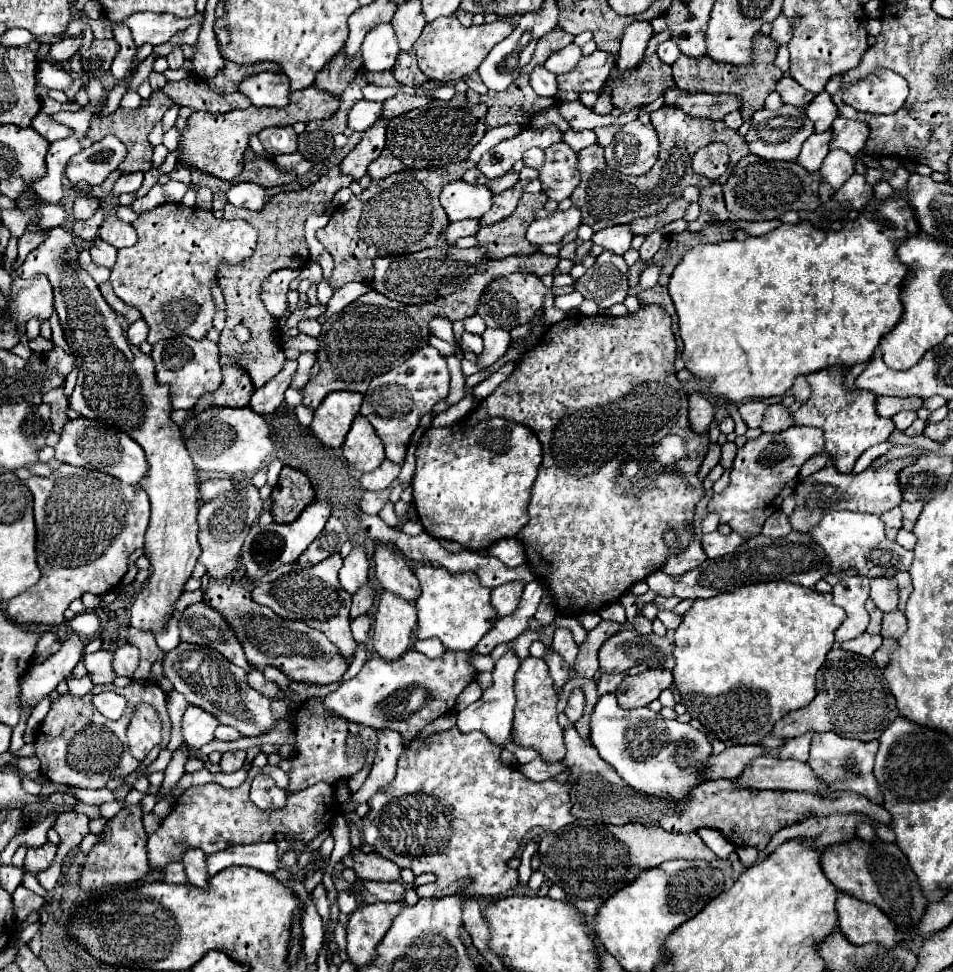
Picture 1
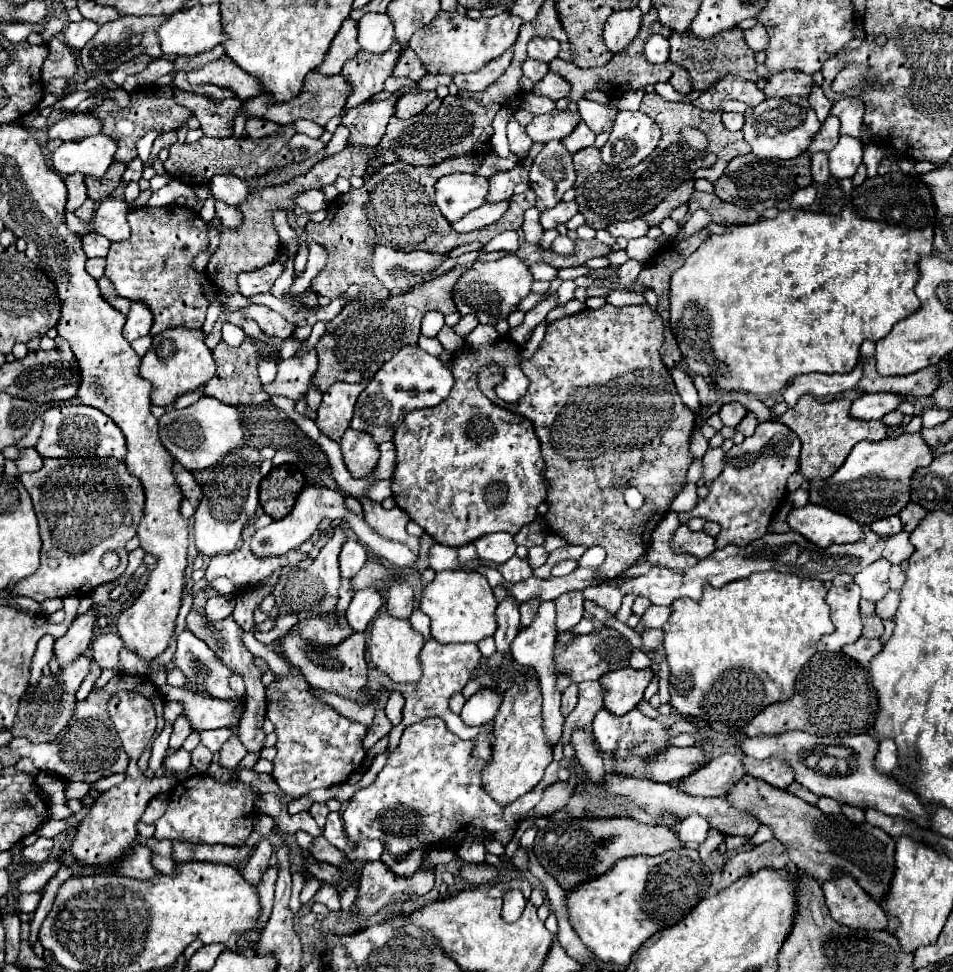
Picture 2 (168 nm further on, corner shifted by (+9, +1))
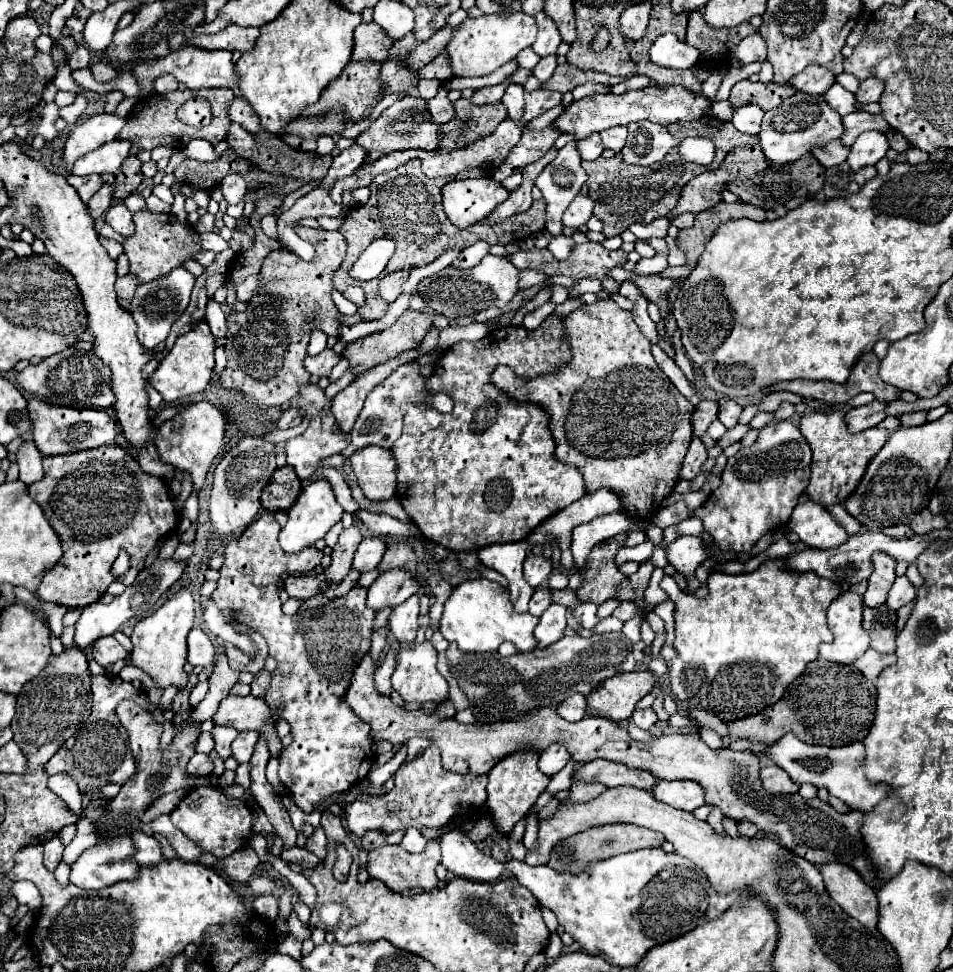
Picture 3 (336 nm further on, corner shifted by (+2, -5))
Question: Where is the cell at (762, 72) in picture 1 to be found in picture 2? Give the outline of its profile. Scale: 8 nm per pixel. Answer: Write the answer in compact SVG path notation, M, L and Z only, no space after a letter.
M731 28L727 32L717 34L715 38L709 40L699 40L695 38L691 32L679 36L673 34L669 38L671 44L671 54L669 54L669 62L675 62L677 66L685 68L693 86L693 92L703 92L709 90L717 80L725 78L727 74L733 76L741 76L745 80L757 82L759 76L755 72L755 52L751 52L751 48L747 48L747 44L743 44L743 30L741 28Z

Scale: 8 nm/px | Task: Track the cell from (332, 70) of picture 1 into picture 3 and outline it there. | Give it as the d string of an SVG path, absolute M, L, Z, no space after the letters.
M374 22L360 24L354 30L354 52L352 60L378 60L384 62L388 58L392 42L382 34L382 28Z

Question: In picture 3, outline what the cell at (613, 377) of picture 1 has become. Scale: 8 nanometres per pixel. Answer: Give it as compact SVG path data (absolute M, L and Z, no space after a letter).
M598 300L596 304L582 306L566 320L566 338L572 344L574 358L568 366L552 374L532 380L520 380L508 366L498 366L492 382L516 400L538 402L550 416L550 430L556 440L556 458L578 466L584 474L586 490L594 492L610 488L624 494L622 508L636 516L636 512L658 512L660 502L672 492L678 482L680 466L692 438L692 412L694 404L672 386L660 366L654 362L648 338L642 336L632 312L622 310L612 300Z

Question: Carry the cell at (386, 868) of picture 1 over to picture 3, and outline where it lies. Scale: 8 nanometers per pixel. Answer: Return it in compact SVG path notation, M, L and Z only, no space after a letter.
M318 826L316 830L314 830L314 834L306 840L306 848L312 852L312 854L316 854L320 860L326 856L326 836L324 836L324 830Z

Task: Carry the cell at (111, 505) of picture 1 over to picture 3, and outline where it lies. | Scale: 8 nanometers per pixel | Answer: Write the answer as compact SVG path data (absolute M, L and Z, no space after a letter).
M100 446L94 450L82 450L82 452L70 452L60 456L44 456L44 478L28 486L30 496L40 504L44 510L50 526L60 536L64 556L62 560L44 576L38 596L46 602L64 604L68 608L84 608L92 602L96 602L106 588L116 580L110 574L110 568L114 560L118 558L120 550L126 550L130 556L130 570L120 576L120 582L130 586L138 572L144 566L146 556L156 548L158 540L166 536L168 532L174 534L178 526L178 518L174 512L174 498L170 494L168 482L156 476L146 474L138 462L120 446Z

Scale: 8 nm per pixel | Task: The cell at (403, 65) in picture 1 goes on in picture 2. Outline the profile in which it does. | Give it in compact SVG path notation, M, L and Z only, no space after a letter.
M403 48L403 52L399 54L399 60L393 68L393 76L395 78L409 78L413 82L417 82L425 76L425 68L421 66L417 54L411 48Z

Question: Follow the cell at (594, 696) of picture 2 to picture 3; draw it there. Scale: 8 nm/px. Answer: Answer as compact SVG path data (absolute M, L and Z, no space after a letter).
M570 760L568 766L566 766L560 774L556 774L556 776L550 778L550 784L546 786L546 792L558 794L558 792L562 792L562 790L568 790L568 788L570 788L570 776L572 776L572 772L574 772L574 762Z

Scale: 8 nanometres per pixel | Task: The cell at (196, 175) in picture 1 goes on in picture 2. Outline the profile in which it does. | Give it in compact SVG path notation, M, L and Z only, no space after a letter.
M293 124L291 126L283 126L283 132L277 136L267 136L267 138L259 138L259 140L251 140L251 138L225 138L225 140L211 140L207 136L203 136L197 142L191 144L181 144L175 142L169 148L169 158L163 162L163 168L167 170L167 174L171 178L177 178L179 182L185 182L189 186L193 184L207 184L213 176L217 174L235 174L241 180L249 180L255 176L263 176L275 168L283 168L289 162L293 162L293 156L287 148L287 140L295 134Z

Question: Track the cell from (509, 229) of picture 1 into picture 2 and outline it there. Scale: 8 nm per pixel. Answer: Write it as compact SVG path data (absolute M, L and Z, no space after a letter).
M477 156L469 158L453 158L443 160L437 166L409 166L405 162L393 162L383 166L379 172L375 172L363 188L349 190L347 194L341 194L327 206L327 218L319 224L309 222L307 234L317 244L321 244L327 252L327 264L321 274L317 274L311 280L311 290L325 298L339 298L345 294L345 290L351 284L361 284L373 290L373 298L389 298L389 292L373 278L373 272L365 266L359 266L363 258L369 254L369 240L375 238L377 244L391 246L395 250L425 250L425 252L439 252L447 254L455 246L481 242L487 244L493 236L505 230L517 230L523 224L523 214L529 206L535 206L535 192L529 188L523 194L515 194L509 200L509 208L503 218L499 218L495 224L475 230L469 234L457 234L445 216L439 212L433 194L435 194L435 182L453 172L469 172L473 174L479 168L481 160Z

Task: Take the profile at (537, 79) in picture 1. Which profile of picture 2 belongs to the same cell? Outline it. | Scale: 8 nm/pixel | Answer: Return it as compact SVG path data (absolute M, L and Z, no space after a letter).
M531 58L527 62L523 62L523 76L527 76L533 84L537 84L547 74L547 70L549 70L549 64L545 64L545 62L537 62Z

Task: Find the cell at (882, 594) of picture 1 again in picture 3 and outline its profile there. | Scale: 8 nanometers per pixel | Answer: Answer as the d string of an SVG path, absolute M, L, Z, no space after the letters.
M878 552L872 558L872 566L874 568L868 578L868 590L864 594L864 604L876 608L876 606L882 606L888 598L888 590L892 588L894 578L896 578L896 574L894 574L896 562L888 554Z

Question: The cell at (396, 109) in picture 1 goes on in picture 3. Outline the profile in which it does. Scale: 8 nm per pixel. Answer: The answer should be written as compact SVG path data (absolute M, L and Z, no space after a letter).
M440 88L438 94L432 100L428 100L428 110L430 110L432 122L438 122L438 124L450 122L454 118L454 106L448 100L448 90L446 88Z

